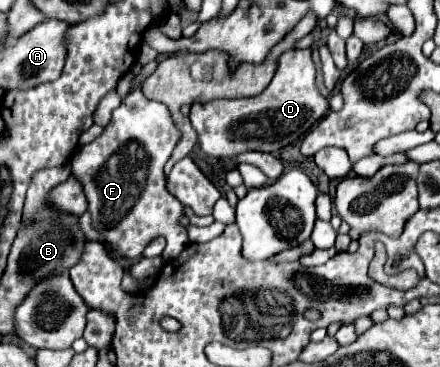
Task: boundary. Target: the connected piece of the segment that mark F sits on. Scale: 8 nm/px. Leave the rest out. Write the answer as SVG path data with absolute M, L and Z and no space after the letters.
M138 88L112 112L112 120L104 128L102 136L80 146L78 154L70 160L72 174L84 186L92 224L114 246L114 254L140 260L148 242L164 236L170 238L168 242L174 242L173 251L173 245L166 240L161 256L169 261L177 258L180 250L188 244L188 232L180 224L184 206L166 190L164 176L164 164L168 162L178 140L180 132L174 126L168 108L160 102L148 100Z

